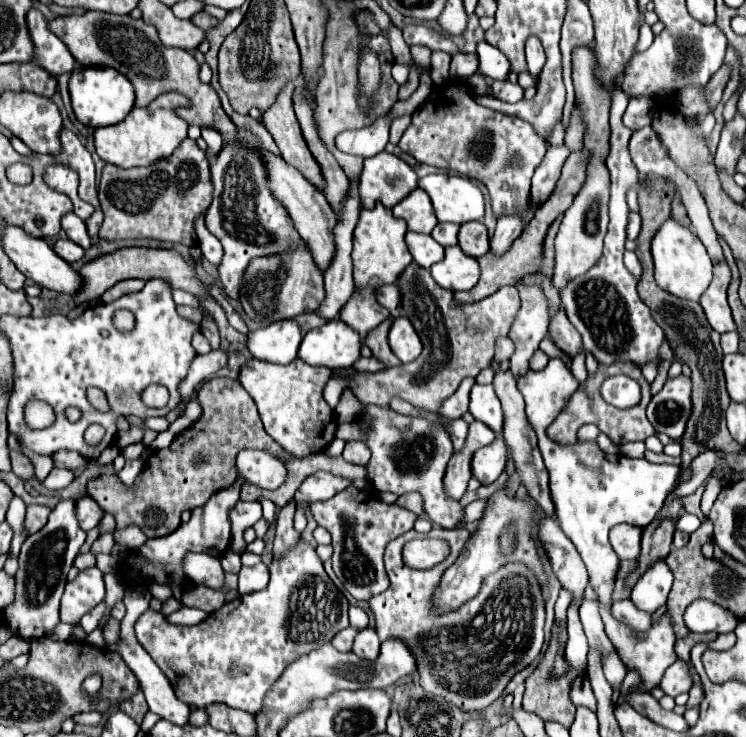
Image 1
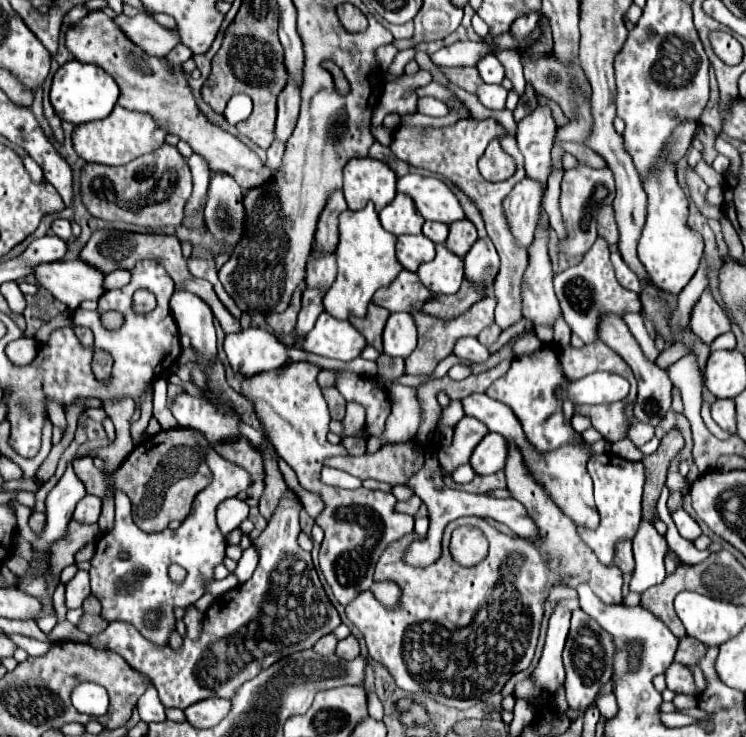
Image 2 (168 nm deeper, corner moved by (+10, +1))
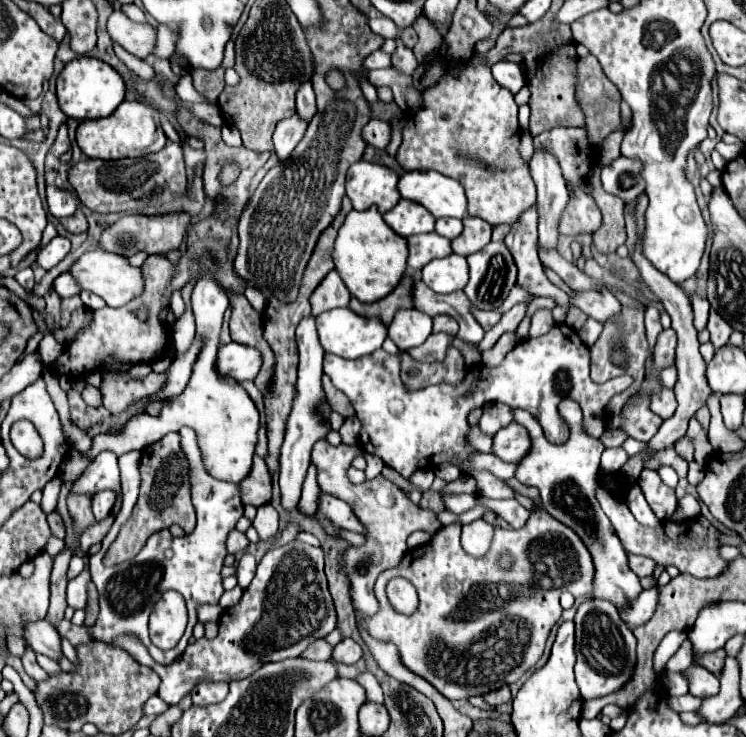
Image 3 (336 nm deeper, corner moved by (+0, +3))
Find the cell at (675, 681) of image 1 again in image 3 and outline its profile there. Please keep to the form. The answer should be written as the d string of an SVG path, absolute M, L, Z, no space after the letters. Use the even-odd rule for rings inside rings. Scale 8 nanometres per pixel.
M690 665L684 673L688 677L688 687L690 687L690 693L696 695L696 697L712 697L718 693L718 677L714 673L710 673L708 669L700 667L700 665Z

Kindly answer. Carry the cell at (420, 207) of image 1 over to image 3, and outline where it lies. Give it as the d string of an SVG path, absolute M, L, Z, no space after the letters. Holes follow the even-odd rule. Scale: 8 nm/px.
M400 199L394 209L384 213L384 221L402 237L434 231L434 217L416 201Z

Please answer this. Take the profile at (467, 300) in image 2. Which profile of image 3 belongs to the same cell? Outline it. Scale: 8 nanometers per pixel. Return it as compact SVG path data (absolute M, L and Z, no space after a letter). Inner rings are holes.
M436 315L436 317L432 317L432 321L434 321L434 331L436 333L444 331L444 333L450 333L452 337L458 333L458 323L450 315Z

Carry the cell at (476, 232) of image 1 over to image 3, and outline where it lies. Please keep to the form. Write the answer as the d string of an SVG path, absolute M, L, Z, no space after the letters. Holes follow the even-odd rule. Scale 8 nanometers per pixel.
M464 217L464 231L452 239L452 251L458 255L472 255L480 251L486 243L490 243L490 233L492 227L486 221L480 221L478 217Z

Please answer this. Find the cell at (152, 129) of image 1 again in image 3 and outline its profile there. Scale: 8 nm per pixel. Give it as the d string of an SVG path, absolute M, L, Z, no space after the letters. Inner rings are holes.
M124 101L112 115L102 119L86 119L78 125L76 141L84 155L96 159L124 159L124 157L144 157L148 153L160 151L168 137L156 119L156 111L140 101Z

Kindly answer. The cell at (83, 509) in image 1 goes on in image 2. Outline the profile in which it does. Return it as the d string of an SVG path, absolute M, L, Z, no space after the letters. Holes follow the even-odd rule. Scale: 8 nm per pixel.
M86 495L74 511L74 519L80 523L96 523L100 517L100 505L102 501L96 495Z

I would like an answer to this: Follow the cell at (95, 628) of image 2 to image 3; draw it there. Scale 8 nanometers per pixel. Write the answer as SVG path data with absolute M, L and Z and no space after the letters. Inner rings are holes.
M94 585L88 587L88 605L86 605L86 621L84 625L86 627L92 627L98 619L98 613L100 613L100 605L98 605L98 591Z

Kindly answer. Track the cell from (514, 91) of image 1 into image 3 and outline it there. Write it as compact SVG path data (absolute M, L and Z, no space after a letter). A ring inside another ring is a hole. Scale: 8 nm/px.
M468 63L460 77L452 77L446 73L440 79L440 83L432 89L426 89L422 93L422 97L424 97L424 109L420 109L418 113L414 113L408 119L408 123L402 131L402 135L404 135L402 145L396 153L398 163L406 171L414 171L414 169L416 171L438 171L442 175L448 175L448 177L460 181L460 185L466 189L466 197L468 197L468 215L480 217L480 219L488 221L490 225L512 223L524 209L528 209L528 205L536 203L536 187L530 177L530 167L528 167L528 161L520 155L518 105L514 101L514 95L494 81L490 67L486 67L486 65L472 67ZM462 151L478 157L480 161L490 163L498 171L490 173L490 171L480 171L480 167L468 165L458 155Z

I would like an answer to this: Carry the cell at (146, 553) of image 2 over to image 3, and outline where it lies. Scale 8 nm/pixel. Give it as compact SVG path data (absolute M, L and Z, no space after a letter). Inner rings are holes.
M182 427L180 431L182 437L182 449L190 461L190 481L192 481L192 501L194 501L194 509L198 515L198 523L196 529L184 537L174 537L168 529L162 529L154 535L150 535L150 539L146 541L144 549L130 561L114 565L114 567L104 567L102 557L108 551L108 547L112 545L114 537L118 535L120 527L130 519L132 509L136 505L139 488L140 488L140 451L132 451L126 453L122 457L118 457L120 463L120 477L122 477L122 509L116 515L112 529L108 531L108 535L102 541L102 549L96 555L90 555L88 559L88 567L92 573L92 581L98 587L100 593L100 617L96 621L94 627L90 627L90 635L96 641L104 641L110 643L112 637L118 637L120 633L136 633L136 637L140 637L140 641L148 647L150 655L162 663L162 665L170 665L174 661L176 655L184 653L188 639L192 637L192 627L198 621L196 619L196 605L200 603L218 603L220 595L224 593L222 587L222 567L224 567L224 559L228 555L226 551L226 539L228 533L236 527L238 519L244 515L244 505L240 501L240 487L228 481L220 481L214 479L202 461L202 453L198 447L198 439L196 433L190 427ZM174 589L178 593L182 593L182 597L186 599L188 605L188 627L186 633L182 637L182 641L170 649L170 651L162 651L158 649L150 637L148 637L148 615L154 607L154 603L160 599L162 591Z

